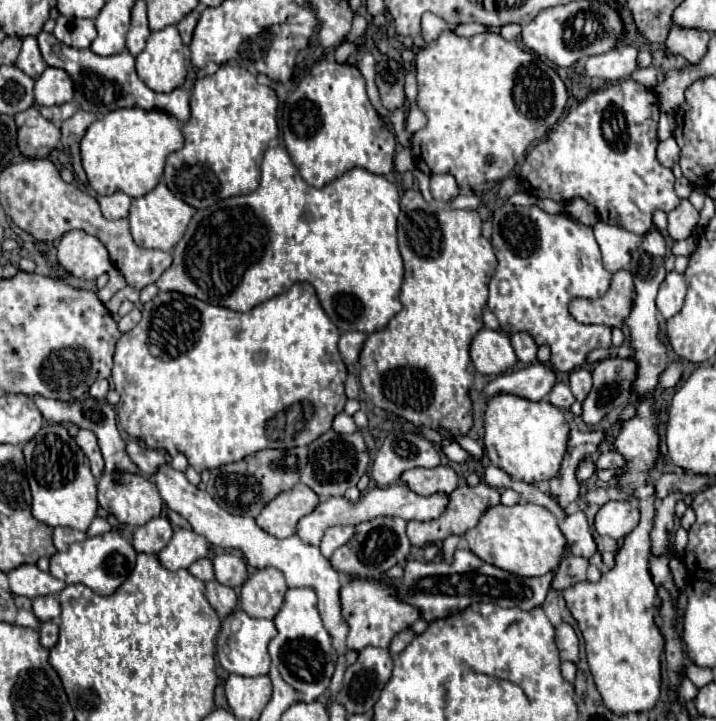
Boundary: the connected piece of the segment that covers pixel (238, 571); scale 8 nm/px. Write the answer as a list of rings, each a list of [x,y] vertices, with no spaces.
[[[222,553],[222,555],[216,555],[214,557],[214,573],[216,573],[216,581],[220,581],[222,585],[228,585],[228,587],[240,587],[248,573],[246,573],[246,563],[232,555],[232,553]]]

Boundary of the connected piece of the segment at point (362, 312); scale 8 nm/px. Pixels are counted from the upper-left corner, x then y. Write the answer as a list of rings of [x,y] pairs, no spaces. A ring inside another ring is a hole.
[[[274,147],[274,149],[268,149],[264,153],[264,161],[262,161],[262,179],[260,179],[260,185],[256,191],[248,193],[248,195],[238,195],[238,197],[230,197],[230,199],[224,199],[220,203],[216,203],[214,207],[208,207],[208,209],[198,209],[196,215],[192,217],[184,237],[178,241],[178,245],[172,249],[172,255],[174,255],[174,261],[170,265],[170,269],[166,269],[160,279],[156,281],[158,289],[160,291],[178,291],[178,293],[184,293],[184,295],[192,295],[196,299],[202,299],[206,303],[212,303],[212,305],[220,305],[220,307],[228,307],[228,309],[234,309],[234,311],[250,311],[252,307],[256,307],[258,303],[266,301],[266,299],[272,299],[274,295],[280,295],[284,291],[288,291],[294,283],[298,281],[308,281],[314,285],[316,293],[318,293],[318,299],[320,299],[320,305],[324,307],[326,315],[334,321],[334,325],[340,329],[340,331],[364,331],[364,333],[372,333],[376,329],[382,329],[386,327],[386,323],[402,309],[400,301],[398,301],[398,293],[400,293],[400,285],[402,285],[402,279],[404,279],[404,265],[402,265],[402,257],[400,257],[400,251],[398,251],[398,243],[396,243],[396,217],[400,213],[400,195],[398,195],[398,187],[388,181],[384,175],[376,175],[376,173],[370,173],[362,167],[354,167],[350,171],[346,171],[342,177],[334,179],[332,183],[324,185],[322,189],[316,189],[312,185],[308,185],[298,169],[294,167],[288,151],[284,147]]]

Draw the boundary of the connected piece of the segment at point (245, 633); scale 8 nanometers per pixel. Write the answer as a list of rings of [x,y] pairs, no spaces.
[[[234,611],[222,621],[222,629],[218,633],[216,655],[220,659],[220,665],[226,671],[244,675],[244,677],[266,675],[270,669],[270,655],[266,647],[274,635],[276,635],[276,627],[270,619],[254,619],[254,617],[248,617],[244,611]]]

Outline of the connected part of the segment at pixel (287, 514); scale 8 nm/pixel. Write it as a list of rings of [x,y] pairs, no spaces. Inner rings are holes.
[[[298,483],[288,493],[280,493],[276,499],[272,499],[256,517],[258,527],[262,527],[266,533],[284,539],[296,533],[296,521],[304,515],[308,515],[318,505],[318,497],[310,487]]]

